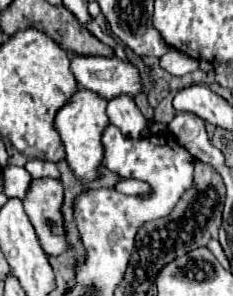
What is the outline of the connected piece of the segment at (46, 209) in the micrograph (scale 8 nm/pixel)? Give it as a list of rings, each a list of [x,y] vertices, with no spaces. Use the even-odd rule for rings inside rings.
[[[36,179],[24,199],[24,211],[36,229],[36,237],[48,257],[58,257],[68,249],[62,217],[64,187],[54,179]]]

